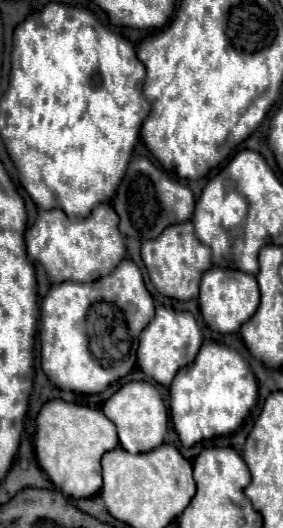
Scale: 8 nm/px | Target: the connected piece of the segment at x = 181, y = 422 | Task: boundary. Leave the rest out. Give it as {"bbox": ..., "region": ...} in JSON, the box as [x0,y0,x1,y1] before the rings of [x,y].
{"bbox":[170,342,258,448],"region":[[[204,342],[194,362],[180,370],[170,386],[170,414],[180,442],[190,448],[200,440],[232,434],[258,398],[256,376],[246,360],[230,346]]]}

